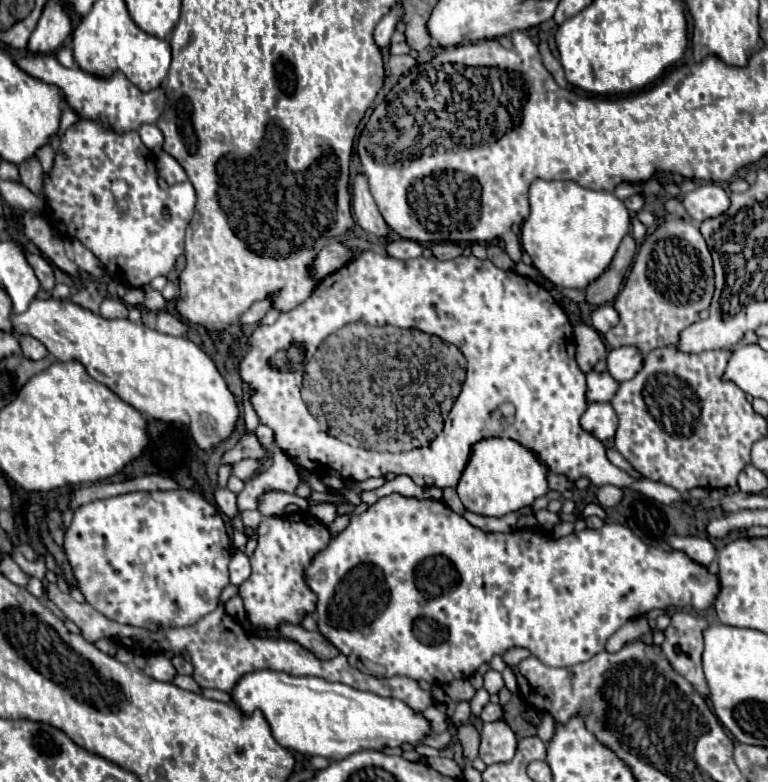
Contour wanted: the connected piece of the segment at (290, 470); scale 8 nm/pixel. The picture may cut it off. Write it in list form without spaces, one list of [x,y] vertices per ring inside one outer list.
[[[274,450],[270,468],[262,470],[254,478],[250,478],[244,486],[244,490],[238,494],[238,510],[256,510],[258,508],[258,496],[270,490],[282,490],[282,492],[294,492],[300,484],[298,468],[296,464],[282,452]]]

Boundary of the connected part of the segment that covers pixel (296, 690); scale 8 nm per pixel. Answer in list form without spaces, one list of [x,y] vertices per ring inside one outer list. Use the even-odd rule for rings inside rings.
[[[276,670],[252,672],[242,676],[232,698],[244,714],[262,710],[280,746],[328,760],[344,760],[358,750],[380,750],[402,742],[416,744],[430,734],[428,722],[416,716],[402,700],[380,698],[316,676],[290,676]]]

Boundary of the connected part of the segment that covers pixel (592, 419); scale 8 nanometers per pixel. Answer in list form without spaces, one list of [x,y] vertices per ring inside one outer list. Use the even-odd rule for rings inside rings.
[[[592,402],[588,404],[588,410],[582,414],[580,424],[586,432],[604,442],[614,438],[618,428],[618,418],[610,402]]]

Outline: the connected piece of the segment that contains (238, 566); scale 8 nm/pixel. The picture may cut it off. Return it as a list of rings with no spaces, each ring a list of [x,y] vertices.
[[[236,552],[230,562],[230,584],[240,586],[250,576],[250,560],[244,552]]]

